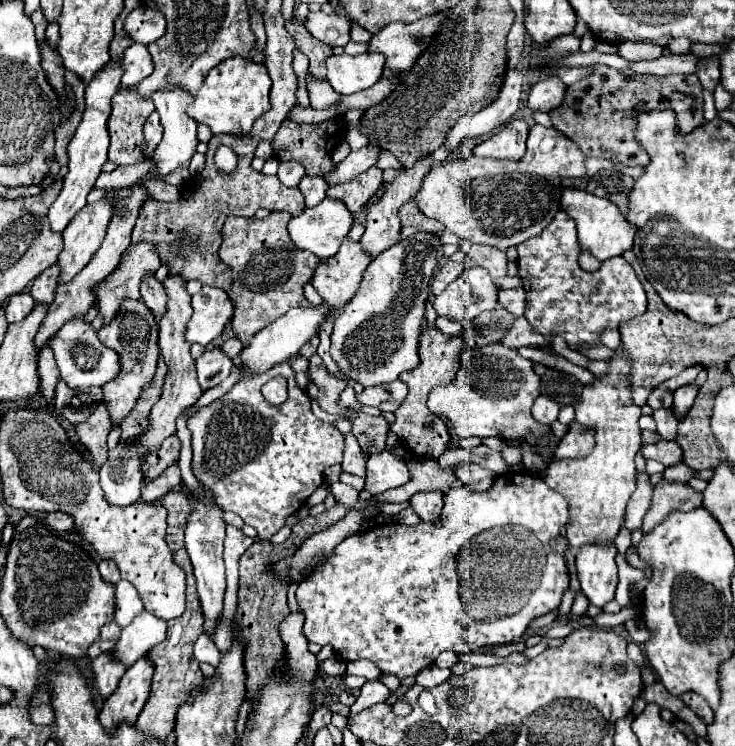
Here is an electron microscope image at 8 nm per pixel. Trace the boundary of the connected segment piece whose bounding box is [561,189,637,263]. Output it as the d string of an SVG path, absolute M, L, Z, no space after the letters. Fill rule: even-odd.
M565 189L563 197L561 197L561 209L577 223L581 251L591 253L601 263L615 255L623 255L627 249L633 247L633 237L635 237L637 227L631 225L621 215L621 211L615 207L615 203L611 203L609 199L595 197L581 189Z

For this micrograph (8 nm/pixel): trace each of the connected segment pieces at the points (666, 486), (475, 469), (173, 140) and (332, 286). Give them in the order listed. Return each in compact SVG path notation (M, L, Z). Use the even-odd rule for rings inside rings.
M661 479L653 489L651 509L643 519L643 533L651 531L673 511L693 511L701 507L701 493L693 491L687 483L669 483Z
M465 463L459 471L457 471L457 479L461 483L465 483L467 487L471 487L471 489L487 489L487 487L491 487L491 483L493 483L493 479L495 479L495 473L493 471L489 471L489 469L483 469L483 467L479 467L477 463Z
M163 91L163 93L155 95L153 103L155 103L157 113L161 115L161 125L163 125L163 139L161 139L161 143L157 145L157 149L153 151L153 157L151 157L155 169L149 173L149 177L143 177L137 183L125 187L125 189L107 191L105 193L105 201L111 205L113 211L117 211L117 207L123 205L123 201L129 199L135 189L139 189L139 187L147 189L147 183L151 183L151 181L163 181L167 175L171 175L177 167L181 167L183 163L187 163L195 155L195 147L199 143L197 141L197 123L195 123L195 119L191 119L187 115L187 107L193 103L193 97L191 95L183 95L183 91Z
M345 239L335 257L319 261L311 283L323 301L343 307L355 295L369 261L371 259L363 255L359 243Z

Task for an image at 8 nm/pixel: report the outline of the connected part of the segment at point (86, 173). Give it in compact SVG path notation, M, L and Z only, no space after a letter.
M107 63L107 67L103 67L103 71L91 83L87 83L85 113L83 113L83 119L81 119L73 139L69 141L69 173L63 177L63 189L47 213L51 231L55 231L55 233L63 233L63 229L69 225L69 221L87 203L85 197L93 189L95 179L99 177L101 167L107 161L107 149L109 149L107 115L111 113L111 97L117 93L119 81L121 81L121 63Z

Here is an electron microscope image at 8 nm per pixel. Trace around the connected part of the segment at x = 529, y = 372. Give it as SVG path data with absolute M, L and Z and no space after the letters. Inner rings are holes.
M495 343L495 345L477 347L477 349L465 349L465 353L461 357L459 373L455 375L455 379L447 387L435 387L429 393L427 407L435 415L445 417L461 439L471 437L471 435L499 437L499 439L523 439L527 435L527 431L533 431L537 437L541 437L541 435L549 433L549 427L539 427L539 423L535 423L535 419L531 417L531 405L533 405L533 399L539 395L539 391L541 391L539 377L533 371L533 363L529 359L523 359L517 353L517 349ZM495 387L521 387L521 389L517 393L511 393L511 395L499 395L499 393L495 393Z

